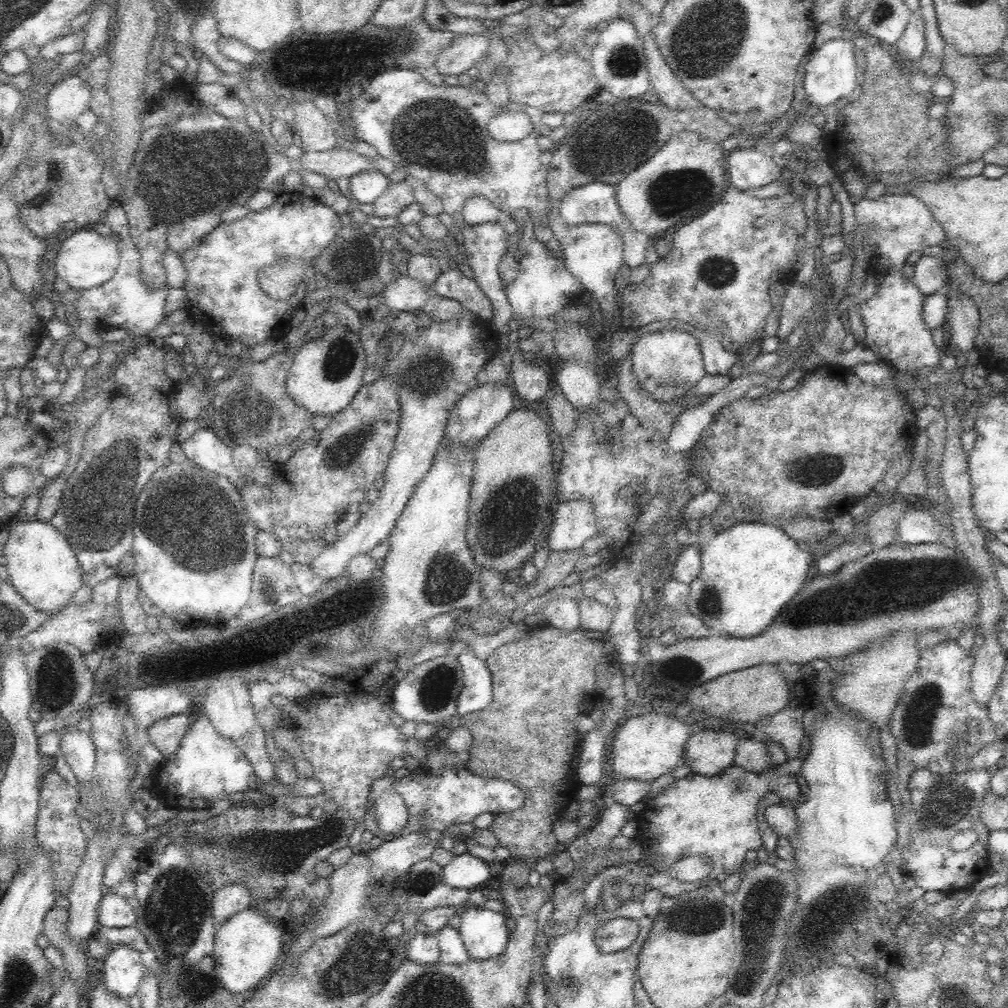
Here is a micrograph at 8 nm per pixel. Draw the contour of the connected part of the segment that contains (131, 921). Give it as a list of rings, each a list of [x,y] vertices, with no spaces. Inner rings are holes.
[[[106,891],[101,901],[97,921],[106,928],[126,928],[135,925],[135,909],[114,891]]]

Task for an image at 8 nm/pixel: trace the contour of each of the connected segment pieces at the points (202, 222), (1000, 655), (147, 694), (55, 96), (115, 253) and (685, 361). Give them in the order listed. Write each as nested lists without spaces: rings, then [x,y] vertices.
[[[202,211],[184,216],[182,220],[168,227],[167,247],[178,255],[200,242],[209,232],[221,223],[221,215],[214,211]]]
[[[983,636],[984,643],[976,647],[971,670],[971,695],[981,706],[987,706],[1000,684],[1007,651],[1000,647],[997,636]]]
[[[144,688],[134,690],[128,696],[128,708],[131,712],[133,724],[142,730],[147,730],[156,720],[166,716],[188,713],[190,711],[190,698],[182,692],[182,688]]]
[[[64,71],[62,80],[50,88],[45,98],[47,114],[60,123],[74,123],[90,108],[91,97],[91,89],[82,77]]]
[[[70,230],[63,238],[52,263],[55,267],[54,277],[64,280],[64,286],[83,291],[101,286],[114,277],[120,264],[118,239],[100,235],[96,230]]]
[[[676,328],[645,334],[633,347],[630,356],[640,386],[656,400],[674,400],[684,396],[707,373],[698,339]]]

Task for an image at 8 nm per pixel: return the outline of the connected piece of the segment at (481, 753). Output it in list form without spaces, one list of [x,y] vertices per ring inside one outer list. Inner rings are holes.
[[[546,625],[540,628],[529,628],[528,634],[520,640],[514,640],[514,642],[506,642],[493,650],[488,658],[487,667],[490,669],[492,682],[493,682],[493,698],[492,702],[488,704],[486,708],[482,708],[478,712],[472,712],[470,715],[462,716],[460,718],[461,726],[466,728],[472,733],[472,749],[469,751],[469,760],[465,765],[465,769],[469,772],[475,773],[477,776],[490,777],[500,780],[508,780],[513,784],[516,784],[525,795],[524,805],[520,809],[514,812],[504,812],[504,814],[494,814],[494,822],[489,827],[490,831],[494,834],[494,837],[499,841],[499,846],[508,848],[510,854],[514,856],[522,856],[522,858],[549,858],[553,857],[560,848],[556,836],[552,831],[552,824],[555,820],[559,820],[563,815],[566,806],[570,804],[570,801],[577,800],[574,796],[577,796],[578,790],[581,788],[581,784],[578,779],[578,748],[580,748],[580,738],[576,734],[576,724],[574,724],[574,718],[578,714],[586,714],[590,708],[601,703],[602,696],[596,694],[597,682],[596,673],[605,667],[608,663],[615,662],[612,656],[608,655],[608,652],[615,648],[615,638],[611,635],[609,630],[606,632],[594,632],[592,630],[560,630],[553,626]]]

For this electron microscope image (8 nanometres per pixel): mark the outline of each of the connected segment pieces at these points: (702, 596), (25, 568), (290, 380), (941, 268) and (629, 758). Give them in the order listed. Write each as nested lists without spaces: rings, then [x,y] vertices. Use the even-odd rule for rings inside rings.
[[[733,524],[700,548],[702,569],[689,584],[686,607],[720,634],[736,638],[758,636],[800,592],[816,554],[815,549],[802,551],[784,529],[771,524]]]
[[[12,518],[8,524],[5,524],[5,528],[8,530],[9,535],[3,550],[3,555],[6,557],[3,566],[8,569],[7,580],[14,587],[14,590],[30,606],[48,615],[56,613],[68,603],[73,602],[76,591],[83,585],[84,576],[77,556],[61,532],[56,530],[49,522],[41,522],[37,519],[20,521]]]
[[[342,324],[332,326],[327,334],[305,343],[296,351],[285,382],[287,395],[312,415],[334,417],[347,408],[363,385],[366,359],[359,335],[350,332]]]
[[[941,254],[935,256],[922,255],[915,263],[916,269],[912,283],[918,287],[924,297],[944,291],[948,284],[947,266]]]
[[[654,712],[648,716],[632,716],[614,730],[607,751],[607,765],[616,773],[615,778],[652,783],[683,764],[684,743],[693,730],[683,719],[670,714]]]

